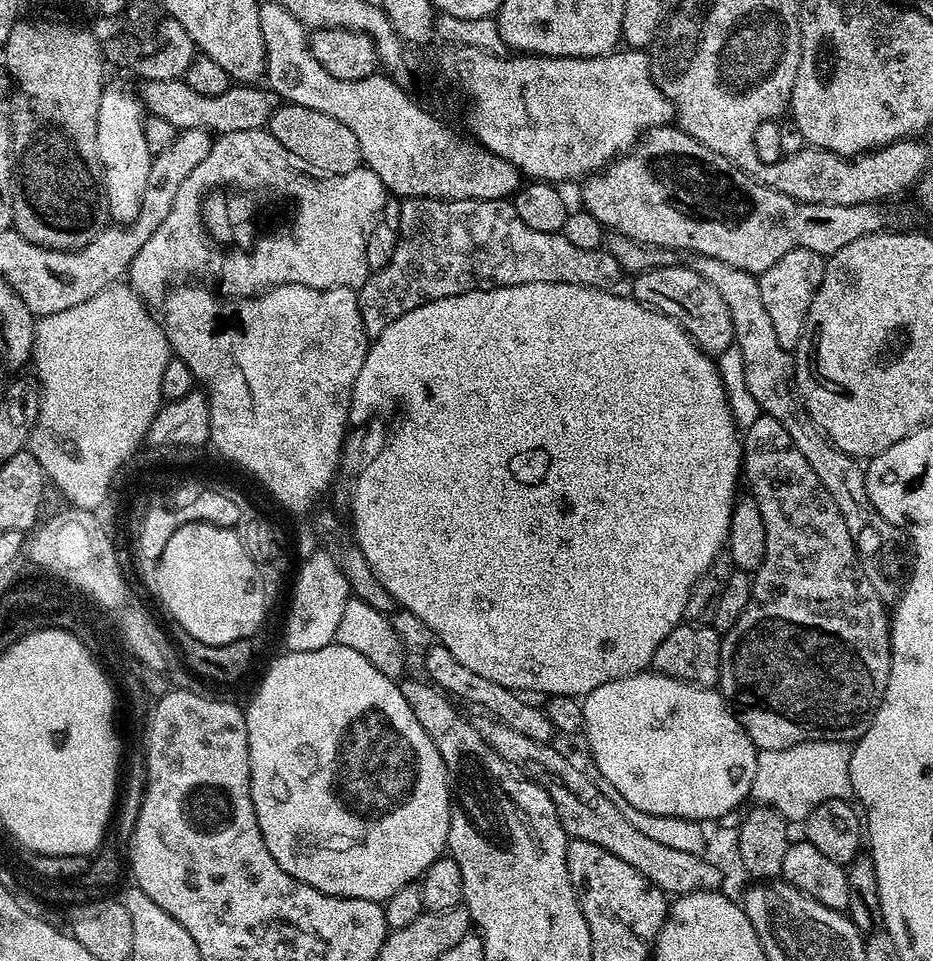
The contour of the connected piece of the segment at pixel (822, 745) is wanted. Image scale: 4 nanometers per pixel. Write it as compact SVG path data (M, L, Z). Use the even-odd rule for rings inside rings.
M808 740L786 750L761 749L756 757L756 776L751 799L761 807L775 809L790 822L802 822L823 801L845 800L852 796L850 782L851 745L845 741Z

